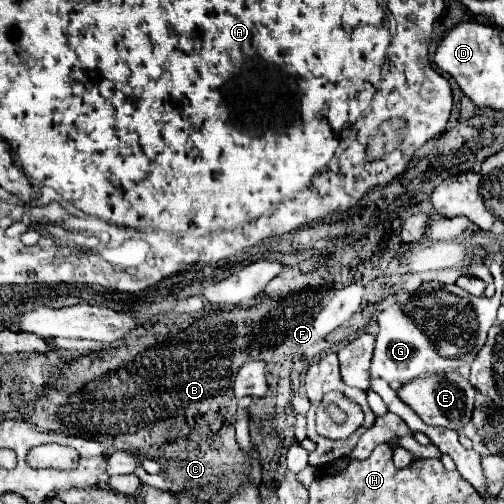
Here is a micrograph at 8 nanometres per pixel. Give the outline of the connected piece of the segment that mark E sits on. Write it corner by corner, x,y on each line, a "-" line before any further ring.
457,372
451,374
437,374
429,378
415,378
409,384
397,390
397,396
403,404
407,404
423,422
431,426
443,426
451,430
461,430
465,424
471,422
475,410
475,388
461,378

